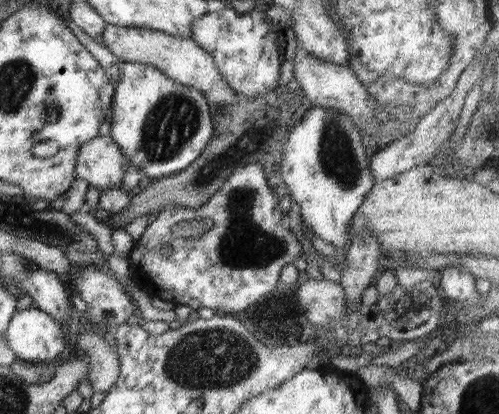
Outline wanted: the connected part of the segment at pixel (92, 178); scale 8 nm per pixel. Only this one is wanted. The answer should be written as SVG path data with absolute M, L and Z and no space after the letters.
M98 136L92 142L82 144L76 158L76 179L85 180L100 192L122 189L126 161L114 139Z

